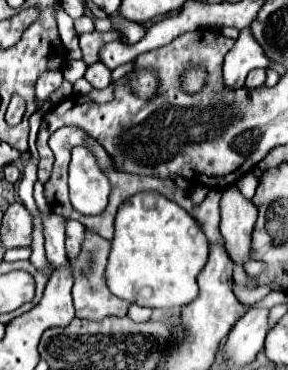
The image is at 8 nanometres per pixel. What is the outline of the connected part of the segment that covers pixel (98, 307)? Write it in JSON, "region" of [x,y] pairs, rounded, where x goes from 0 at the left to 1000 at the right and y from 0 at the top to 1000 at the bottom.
{"region":[[[302,624],[295,635],[295,651],[288,651],[288,668],[281,668],[281,684],[260,705],[247,705],[247,722],[253,722],[253,743],[260,743],[260,770],[253,770],[253,814],[260,814],[260,841],[267,841],[267,857],[281,862],[358,862],[358,857],[434,857],[441,846],[441,830],[448,819],[420,814],[413,803],[399,803],[365,754],[358,754],[358,738],[365,738],[365,716],[372,716],[372,689],[378,689],[378,668],[385,657],[365,651],[358,641]]]}

